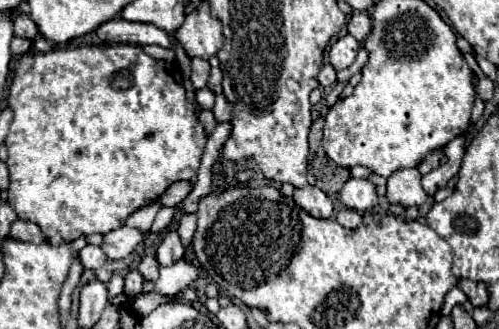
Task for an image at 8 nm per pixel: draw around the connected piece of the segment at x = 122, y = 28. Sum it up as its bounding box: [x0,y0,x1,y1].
[97,17,171,47]

